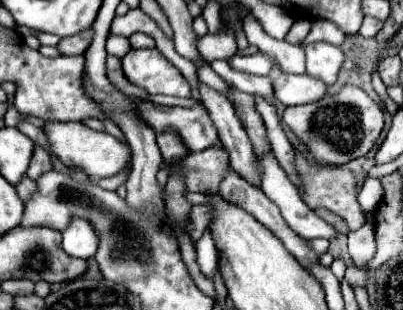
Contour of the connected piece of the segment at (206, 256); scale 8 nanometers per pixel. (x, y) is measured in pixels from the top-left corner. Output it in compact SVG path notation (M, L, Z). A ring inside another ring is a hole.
M210 229L204 231L204 235L196 241L196 253L198 253L198 265L200 265L200 271L212 279L212 271L216 269L216 263L218 263L218 253L216 253L216 247L214 247L214 239L210 235Z

